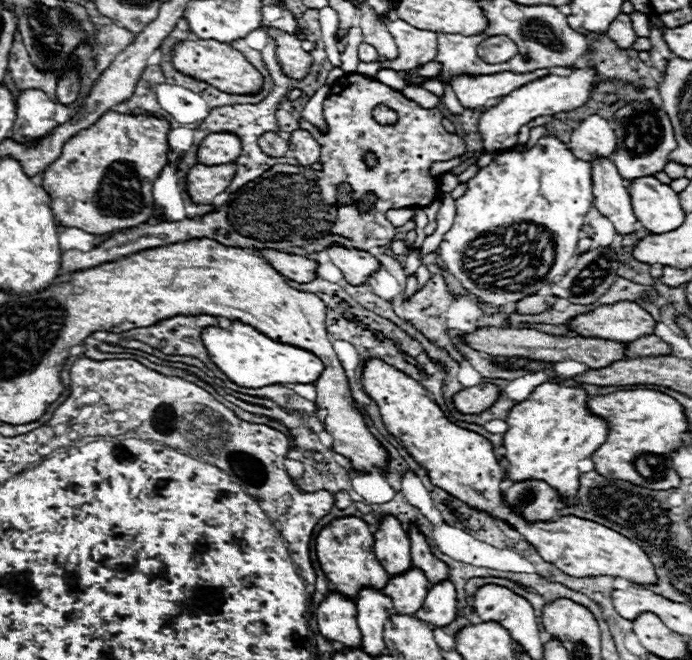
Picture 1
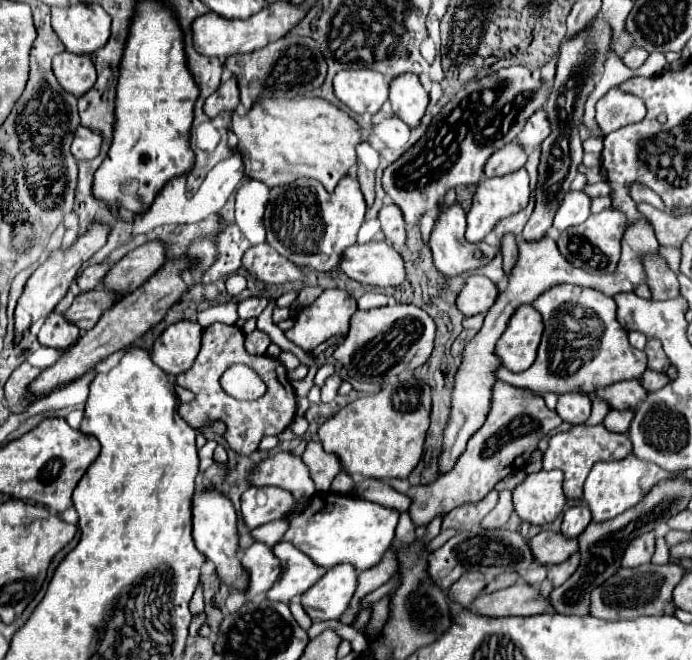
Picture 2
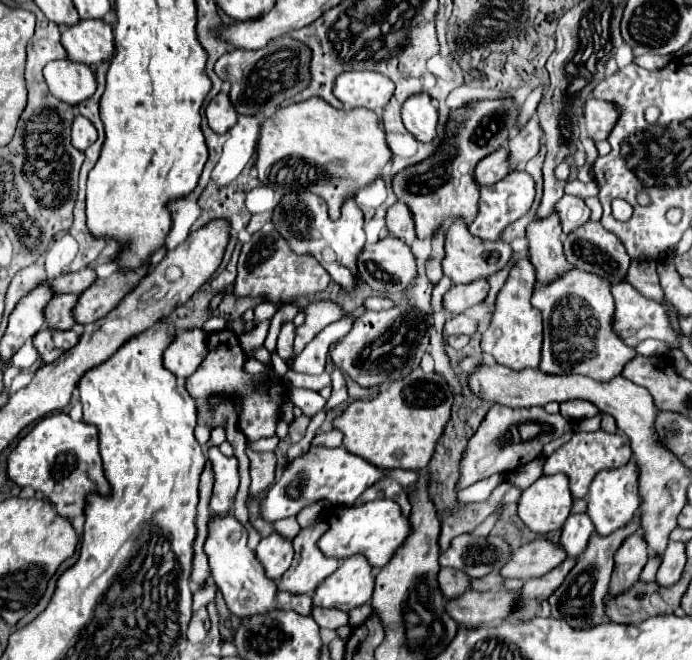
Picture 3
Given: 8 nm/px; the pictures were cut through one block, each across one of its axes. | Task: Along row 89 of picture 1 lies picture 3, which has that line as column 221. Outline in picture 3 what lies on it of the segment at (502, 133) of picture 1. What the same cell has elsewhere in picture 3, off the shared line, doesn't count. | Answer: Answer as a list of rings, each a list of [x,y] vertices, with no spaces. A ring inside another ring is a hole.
[[[222,516],[210,520],[212,528],[208,528],[208,540],[204,544],[204,552],[208,554],[212,578],[222,592],[226,606],[230,608],[232,614],[236,614],[240,620],[248,620],[256,614],[266,614],[276,610],[276,596],[278,596],[278,586],[274,580],[270,580],[264,574],[262,564],[258,562],[256,554],[248,548],[248,532],[246,528],[232,516]]]

